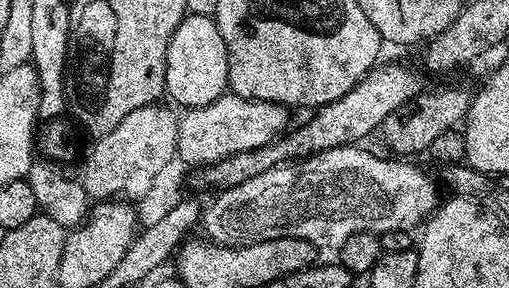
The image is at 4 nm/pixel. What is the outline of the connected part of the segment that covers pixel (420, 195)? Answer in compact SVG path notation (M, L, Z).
M348 146L345 148L334 148L328 152L319 152L316 156L309 156L305 160L298 162L288 162L278 168L269 170L265 174L261 174L257 178L249 178L249 182L241 182L232 188L222 189L218 193L219 196L210 205L206 205L205 211L201 217L202 227L207 227L206 235L210 237L214 243L222 244L225 248L243 248L246 244L256 244L257 242L265 242L266 240L285 240L292 236L298 240L304 240L310 244L314 244L316 249L331 248L337 250L345 242L345 238L351 238L353 234L358 232L373 232L380 234L385 231L405 231L415 230L420 227L438 209L441 203L441 196L435 193L435 184L415 165L415 162L408 162L403 158L390 158L391 160L382 160L379 156L374 156L371 152L366 152L363 146Z

